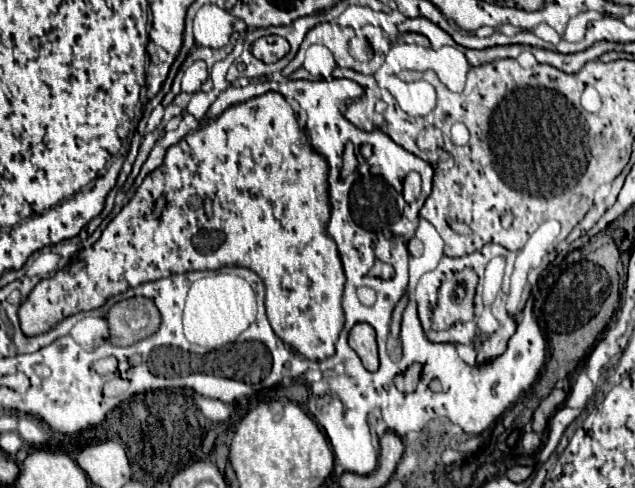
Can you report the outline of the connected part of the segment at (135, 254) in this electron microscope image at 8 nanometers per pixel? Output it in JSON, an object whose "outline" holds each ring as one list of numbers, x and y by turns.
{"outline":[[266,92,262,96,256,96,256,98,250,98,246,102,240,102,240,104,234,104,234,106,226,108,218,118,214,118,208,124,200,126,198,130,186,134,176,146,168,148,164,164,144,178,144,182,136,190,134,198,106,226,100,240,90,250,86,250,86,252,80,250,78,256,74,256,74,260,66,268,62,268,54,276,38,282,38,286,30,292,30,296,26,298,26,302,18,310,22,332,26,336,36,336,36,334,48,332,48,328,52,328,58,322,56,318,66,318,66,316,72,316,72,314,78,314,78,312,84,312,84,310,94,310,94,308,102,306,106,302,106,298,110,298,114,294,120,294,120,292,126,292,128,288,136,288,144,282,168,278,168,276,174,276,174,274,184,274,184,272,190,272,190,270,218,270,222,266,244,266,244,268,254,270,266,284,266,316,270,320,270,326,272,326,274,334,284,344,292,346,296,352,300,352,308,360,324,360,324,358,332,356,336,338,344,328,344,312,342,312,340,300,342,300,342,290,344,290,344,280,346,278,344,278,342,266,338,266,336,244,330,236,326,236,326,222,330,218,330,204,328,204,328,194,326,194,326,190,328,190,326,176,328,176,326,160,322,156,318,156,310,148,310,144,306,144,304,134,298,126,296,114,294,114,292,106,284,100,282,94]]}

